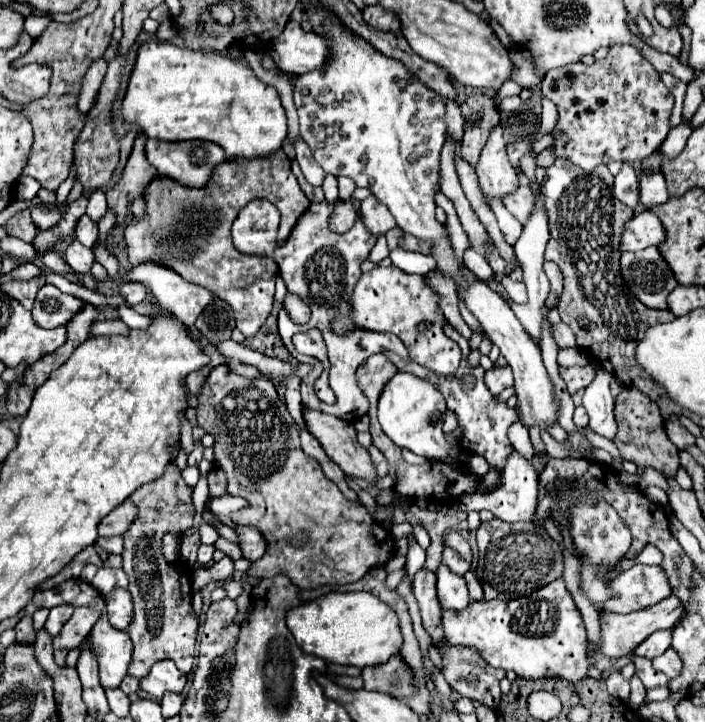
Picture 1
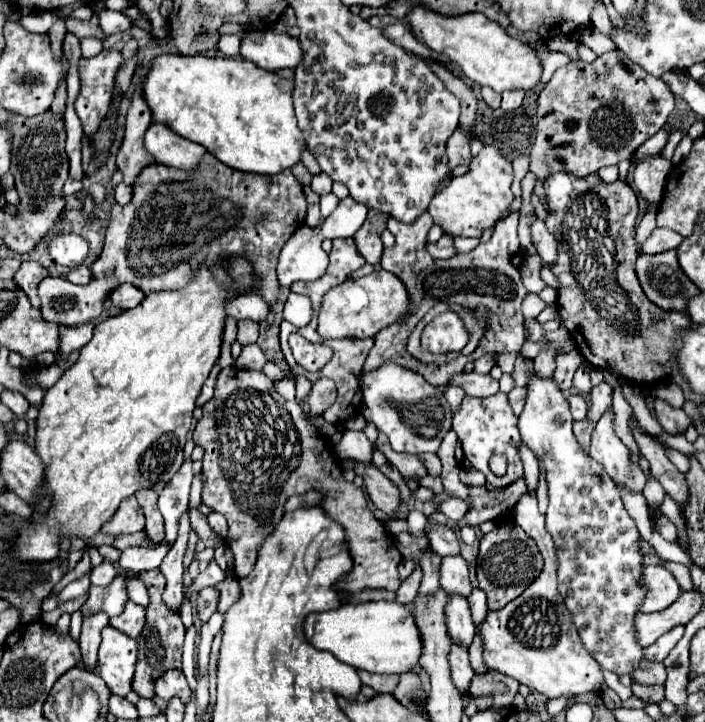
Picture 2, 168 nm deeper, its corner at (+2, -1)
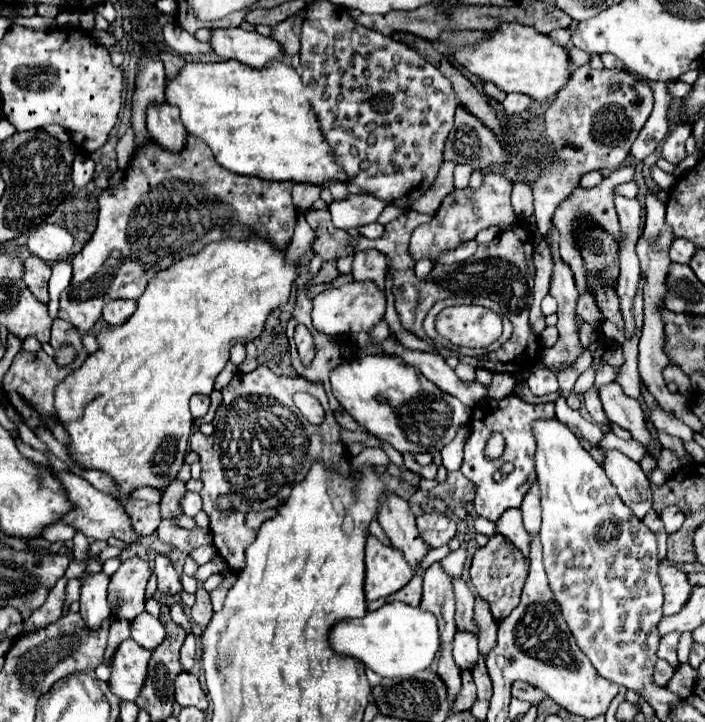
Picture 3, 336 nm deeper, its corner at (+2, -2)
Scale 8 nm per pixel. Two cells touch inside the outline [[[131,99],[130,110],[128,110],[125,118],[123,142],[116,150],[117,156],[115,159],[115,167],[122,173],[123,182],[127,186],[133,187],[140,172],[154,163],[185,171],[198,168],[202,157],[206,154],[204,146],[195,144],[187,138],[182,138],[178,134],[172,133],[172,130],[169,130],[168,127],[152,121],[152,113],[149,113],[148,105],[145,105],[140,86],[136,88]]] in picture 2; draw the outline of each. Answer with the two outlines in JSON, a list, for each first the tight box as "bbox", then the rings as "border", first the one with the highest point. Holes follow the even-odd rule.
[{"bbox":[115,87,155,187],"border":[[[137,87],[127,112],[122,145],[117,149],[115,167],[124,177],[123,182],[133,187],[140,172],[155,163],[153,156],[144,147],[144,135],[152,124],[152,113],[145,105],[141,87]]]},{"bbox":[143,121,206,171],"border":[[[154,121],[146,130],[143,143],[155,163],[179,170],[192,171],[198,168],[206,154],[206,149],[201,144],[182,138]]]}]

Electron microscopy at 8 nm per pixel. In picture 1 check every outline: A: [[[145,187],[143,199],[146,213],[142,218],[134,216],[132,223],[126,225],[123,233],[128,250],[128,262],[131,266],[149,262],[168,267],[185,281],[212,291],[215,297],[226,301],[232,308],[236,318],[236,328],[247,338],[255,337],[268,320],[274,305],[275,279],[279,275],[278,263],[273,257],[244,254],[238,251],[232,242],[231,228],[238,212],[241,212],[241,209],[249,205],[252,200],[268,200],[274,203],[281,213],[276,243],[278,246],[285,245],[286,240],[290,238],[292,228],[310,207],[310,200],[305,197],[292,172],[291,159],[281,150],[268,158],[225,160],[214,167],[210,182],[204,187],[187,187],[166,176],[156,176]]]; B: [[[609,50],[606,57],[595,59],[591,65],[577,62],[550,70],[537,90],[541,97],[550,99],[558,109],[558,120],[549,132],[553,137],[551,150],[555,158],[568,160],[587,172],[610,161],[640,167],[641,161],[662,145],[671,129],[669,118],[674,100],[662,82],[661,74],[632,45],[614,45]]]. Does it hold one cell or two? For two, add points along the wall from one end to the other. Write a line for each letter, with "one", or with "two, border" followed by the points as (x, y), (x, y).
A: one
B: one

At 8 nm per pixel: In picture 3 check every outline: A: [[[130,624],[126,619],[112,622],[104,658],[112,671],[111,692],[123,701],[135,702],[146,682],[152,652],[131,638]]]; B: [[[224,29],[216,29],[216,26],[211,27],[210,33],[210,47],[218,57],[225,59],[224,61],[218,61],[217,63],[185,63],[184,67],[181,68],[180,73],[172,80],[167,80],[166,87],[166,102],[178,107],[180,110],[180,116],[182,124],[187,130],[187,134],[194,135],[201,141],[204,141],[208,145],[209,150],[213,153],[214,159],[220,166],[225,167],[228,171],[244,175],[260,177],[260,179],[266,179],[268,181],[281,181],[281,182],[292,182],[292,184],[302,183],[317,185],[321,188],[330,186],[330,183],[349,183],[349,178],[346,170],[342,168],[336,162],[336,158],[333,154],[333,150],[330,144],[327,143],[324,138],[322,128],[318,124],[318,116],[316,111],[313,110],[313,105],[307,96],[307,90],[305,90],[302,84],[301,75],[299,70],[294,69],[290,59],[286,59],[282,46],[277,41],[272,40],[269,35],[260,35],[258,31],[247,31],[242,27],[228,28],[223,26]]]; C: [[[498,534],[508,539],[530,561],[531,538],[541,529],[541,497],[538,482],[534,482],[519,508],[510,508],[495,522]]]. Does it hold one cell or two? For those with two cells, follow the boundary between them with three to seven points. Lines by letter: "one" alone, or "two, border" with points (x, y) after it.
A: two, border (130, 638), (126, 639), (115, 650), (109, 664)
B: two, border (284, 57), (270, 60), (259, 68), (239, 60), (225, 60)
C: two, border (519, 507), (523, 527), (532, 536)

